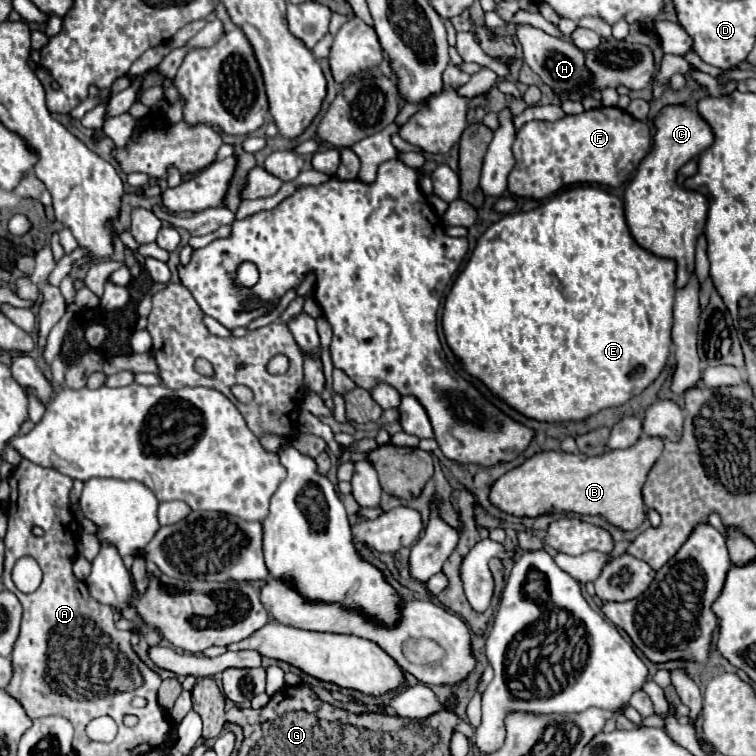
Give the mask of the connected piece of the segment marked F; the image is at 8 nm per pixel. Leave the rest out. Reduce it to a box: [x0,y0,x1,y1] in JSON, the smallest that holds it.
[508,108,650,198]

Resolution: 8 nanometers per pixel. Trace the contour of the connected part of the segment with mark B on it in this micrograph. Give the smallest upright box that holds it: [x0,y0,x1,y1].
[490,436,662,530]

